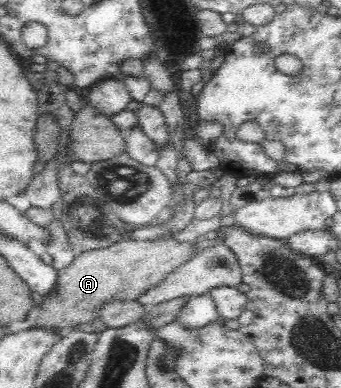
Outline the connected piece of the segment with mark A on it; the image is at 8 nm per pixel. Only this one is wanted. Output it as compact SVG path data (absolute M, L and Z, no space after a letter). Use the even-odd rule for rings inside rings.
M168 235L155 241L126 239L78 253L69 267L58 271L57 293L44 299L41 315L34 327L60 330L68 326L91 324L100 306L114 300L138 300L145 291L202 251L203 248L196 242L177 241L173 235Z

